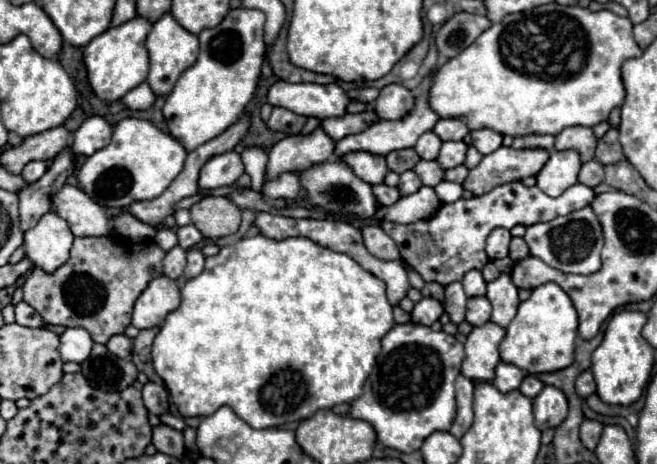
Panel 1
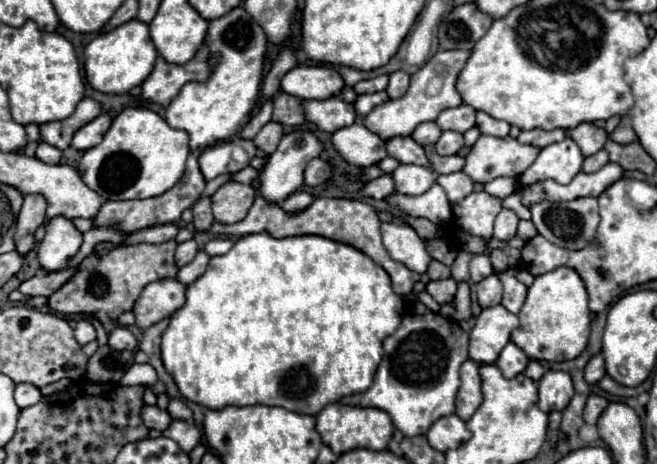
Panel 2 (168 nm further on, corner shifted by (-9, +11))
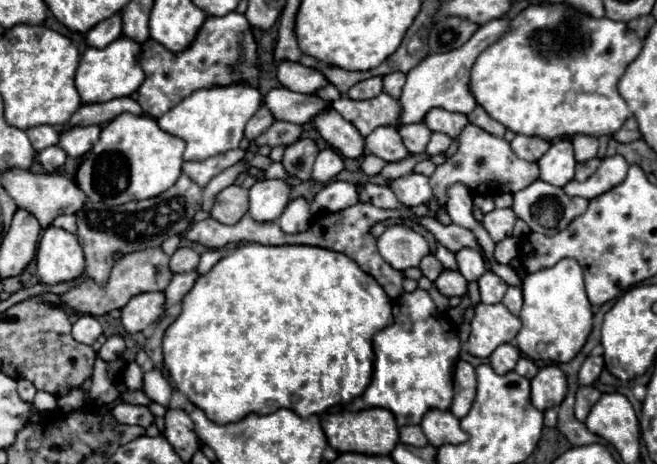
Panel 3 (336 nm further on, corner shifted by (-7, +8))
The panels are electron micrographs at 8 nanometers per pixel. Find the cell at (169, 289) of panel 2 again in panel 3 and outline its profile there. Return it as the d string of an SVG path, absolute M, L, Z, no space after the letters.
M162 291L140 293L128 301L122 309L122 325L128 333L138 333L150 329L166 313L166 297Z

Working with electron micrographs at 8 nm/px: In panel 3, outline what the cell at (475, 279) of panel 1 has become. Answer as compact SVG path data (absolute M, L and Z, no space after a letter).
M462 249L456 253L456 261L458 261L458 271L466 281L478 281L480 275L484 275L486 271L486 263L480 251Z

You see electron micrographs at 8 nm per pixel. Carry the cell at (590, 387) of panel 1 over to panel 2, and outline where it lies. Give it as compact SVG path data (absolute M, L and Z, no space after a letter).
M602 354L592 356L590 362L584 368L584 380L588 384L596 384L596 382L600 382L604 378L604 374L606 374L606 370L604 370L604 356Z

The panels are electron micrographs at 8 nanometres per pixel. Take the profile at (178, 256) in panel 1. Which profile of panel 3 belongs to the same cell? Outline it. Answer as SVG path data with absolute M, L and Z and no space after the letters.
M180 247L170 259L170 269L172 269L172 273L186 273L186 271L196 269L198 261L200 261L200 257L196 251L192 251L190 247Z

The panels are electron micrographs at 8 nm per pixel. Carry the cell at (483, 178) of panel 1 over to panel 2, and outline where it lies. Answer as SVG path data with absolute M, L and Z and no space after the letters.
M480 134L480 138L476 140L476 144L470 148L470 152L464 156L464 168L462 172L468 174L472 178L472 182L480 182L486 184L498 176L520 176L538 156L538 148L534 146L524 146L520 144L516 138L506 136L506 138L496 138L496 136L486 136Z

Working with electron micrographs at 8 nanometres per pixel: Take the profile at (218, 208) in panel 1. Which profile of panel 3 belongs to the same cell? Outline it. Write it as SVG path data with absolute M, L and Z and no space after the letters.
M230 185L218 193L210 215L224 225L234 225L246 215L246 211L248 211L248 189L240 185Z

